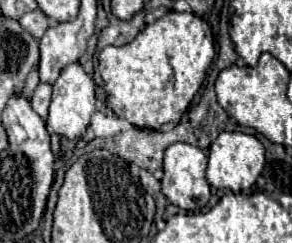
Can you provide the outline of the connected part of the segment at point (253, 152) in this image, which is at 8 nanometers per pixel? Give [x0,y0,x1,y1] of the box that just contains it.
[207,132,265,192]

